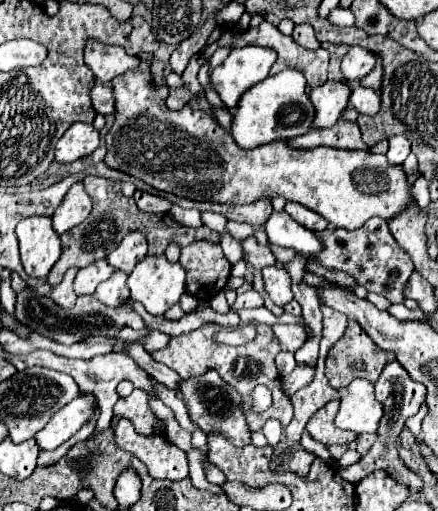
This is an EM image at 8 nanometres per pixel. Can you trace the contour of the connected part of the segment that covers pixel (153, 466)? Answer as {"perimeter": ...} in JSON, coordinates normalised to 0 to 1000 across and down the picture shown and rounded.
{"perimeter":[[[292,820],[265,832],[265,871],[320,894],[354,937],[411,941],[432,932],[429,898],[416,879],[384,867],[370,851],[320,851]]]}

